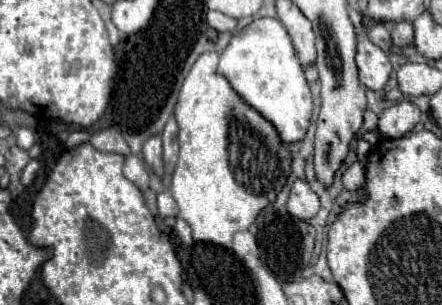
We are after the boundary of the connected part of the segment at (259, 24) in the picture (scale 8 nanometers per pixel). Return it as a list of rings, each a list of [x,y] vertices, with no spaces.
[[[262,17],[238,31],[230,45],[220,53],[218,71],[228,83],[232,83],[232,89],[244,99],[244,103],[276,127],[284,145],[298,143],[306,137],[312,121],[312,93],[292,39],[278,19]]]

